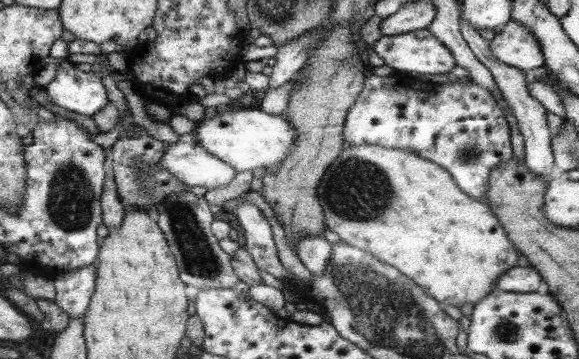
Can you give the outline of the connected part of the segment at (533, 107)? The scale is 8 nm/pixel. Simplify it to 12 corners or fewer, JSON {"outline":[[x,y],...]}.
{"outline":[[464,19],[459,30],[491,71],[524,138],[524,163],[549,179],[557,170],[546,108],[529,74],[496,59],[489,36]]}

